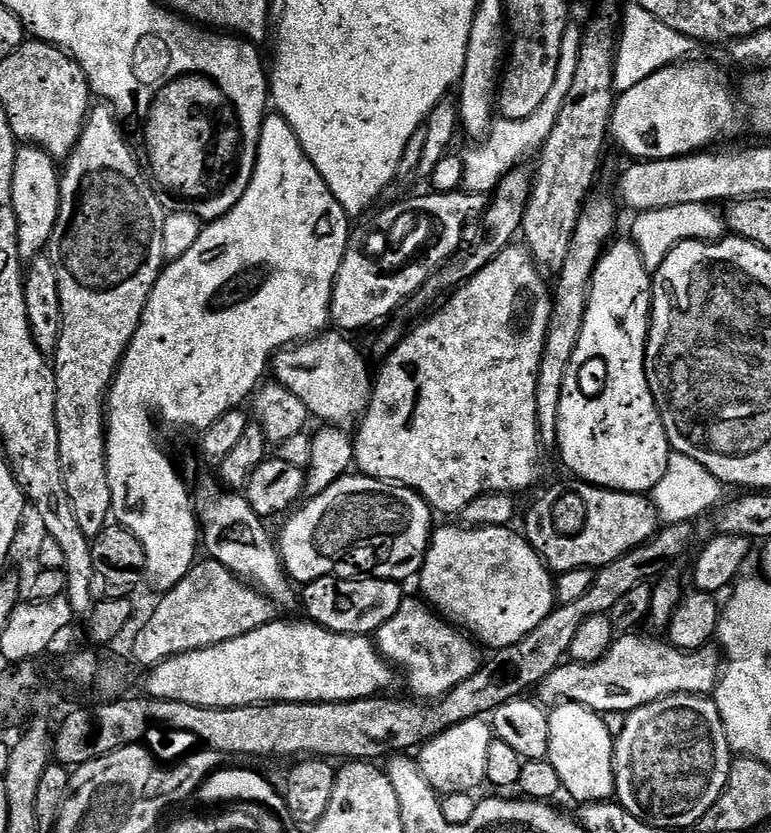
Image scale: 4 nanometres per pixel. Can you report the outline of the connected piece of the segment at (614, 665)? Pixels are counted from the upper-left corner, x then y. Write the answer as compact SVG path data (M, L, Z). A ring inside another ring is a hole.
M620 634L613 639L610 650L598 662L565 662L550 674L546 674L546 678L538 685L538 700L545 706L552 706L557 702L580 704L591 712L601 714L608 711L630 713L647 704L664 700L667 696L708 696L715 693L721 671L722 653L719 647L709 646L699 648L697 652L680 652L673 644L667 642L659 644L656 640L643 640L640 634Z

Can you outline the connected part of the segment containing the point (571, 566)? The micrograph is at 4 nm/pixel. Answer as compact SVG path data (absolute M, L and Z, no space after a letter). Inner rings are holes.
M571 482L548 488L532 504L523 535L553 573L604 568L614 558L642 546L661 527L656 505L639 492L616 492L594 484Z

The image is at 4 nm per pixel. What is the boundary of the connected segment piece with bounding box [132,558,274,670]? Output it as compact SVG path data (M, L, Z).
M211 558L193 564L186 578L157 600L160 601L156 609L149 614L148 621L137 630L132 640L132 656L144 670L151 670L171 656L209 648L242 634L250 634L250 630L258 630L274 619L274 605L264 593L257 592L251 584L239 580L226 570L226 566Z

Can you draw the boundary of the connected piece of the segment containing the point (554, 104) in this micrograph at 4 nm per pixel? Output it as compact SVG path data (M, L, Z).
M576 20L569 21L566 32L562 36L561 53L558 58L557 75L554 77L553 87L546 94L545 101L525 120L510 120L504 117L495 119L487 136L482 141L465 153L461 153L463 162L463 178L461 180L461 189L465 195L488 196L491 195L501 178L506 173L515 171L526 156L539 151L546 138L550 136L551 130L558 120L558 115L562 112L562 105L566 102L566 97L570 94L570 89L574 84L575 71L578 68L578 54L581 52L581 38L583 36L583 25L576 23Z

